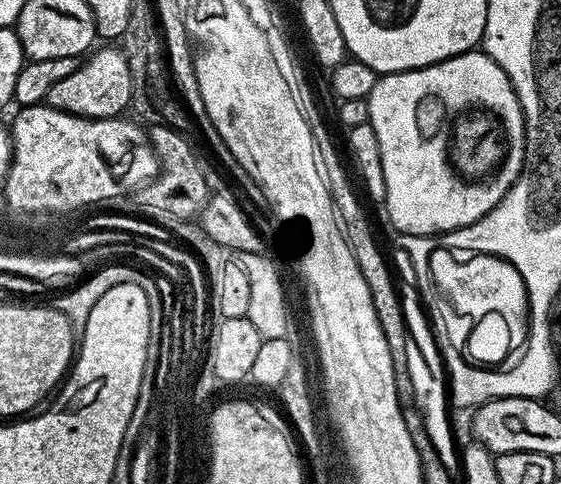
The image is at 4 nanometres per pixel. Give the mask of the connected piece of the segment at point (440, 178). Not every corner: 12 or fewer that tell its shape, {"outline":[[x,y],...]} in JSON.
{"outline":[[482,50],[367,95],[404,236],[477,222],[529,156]]}

